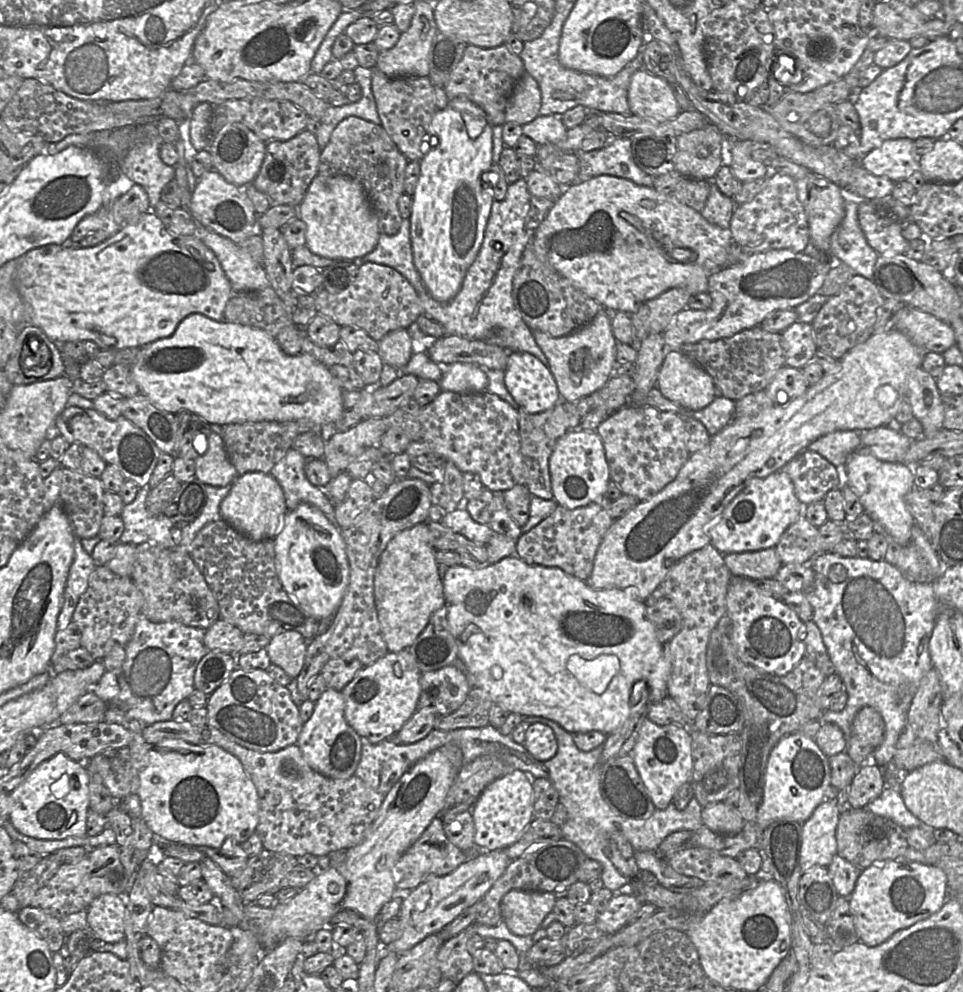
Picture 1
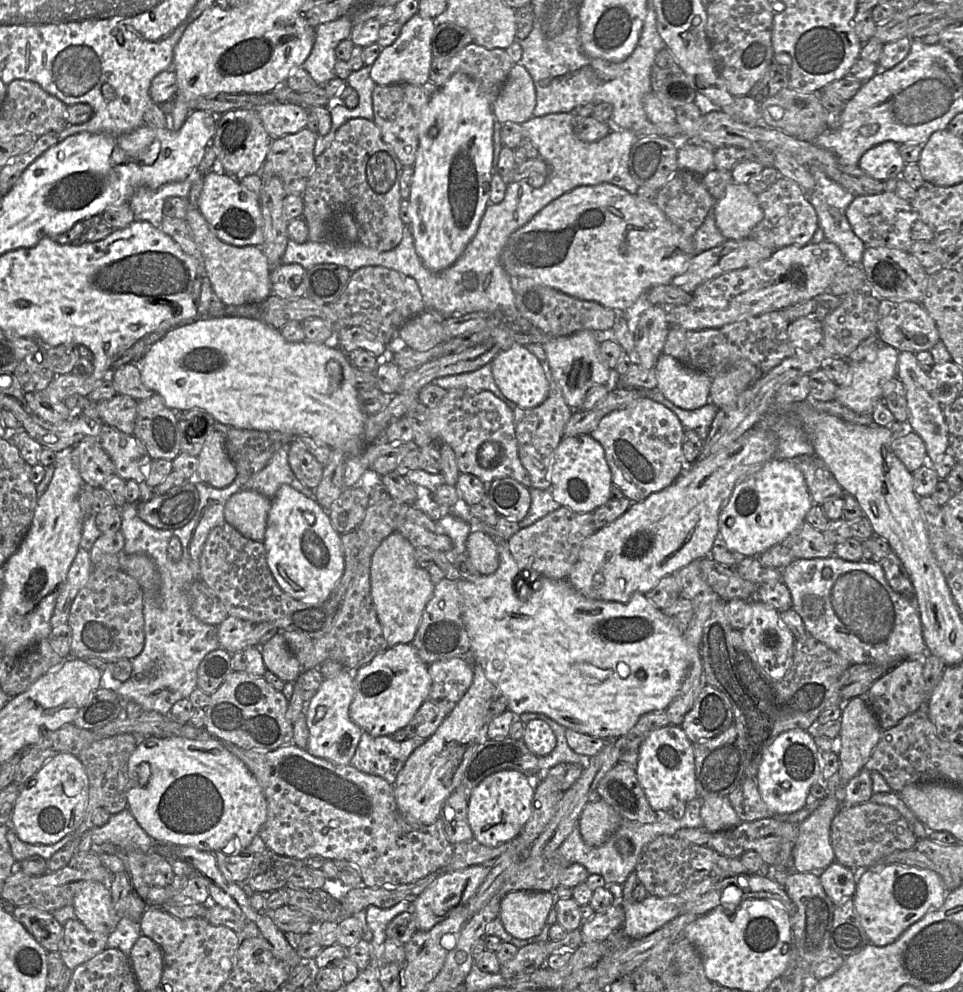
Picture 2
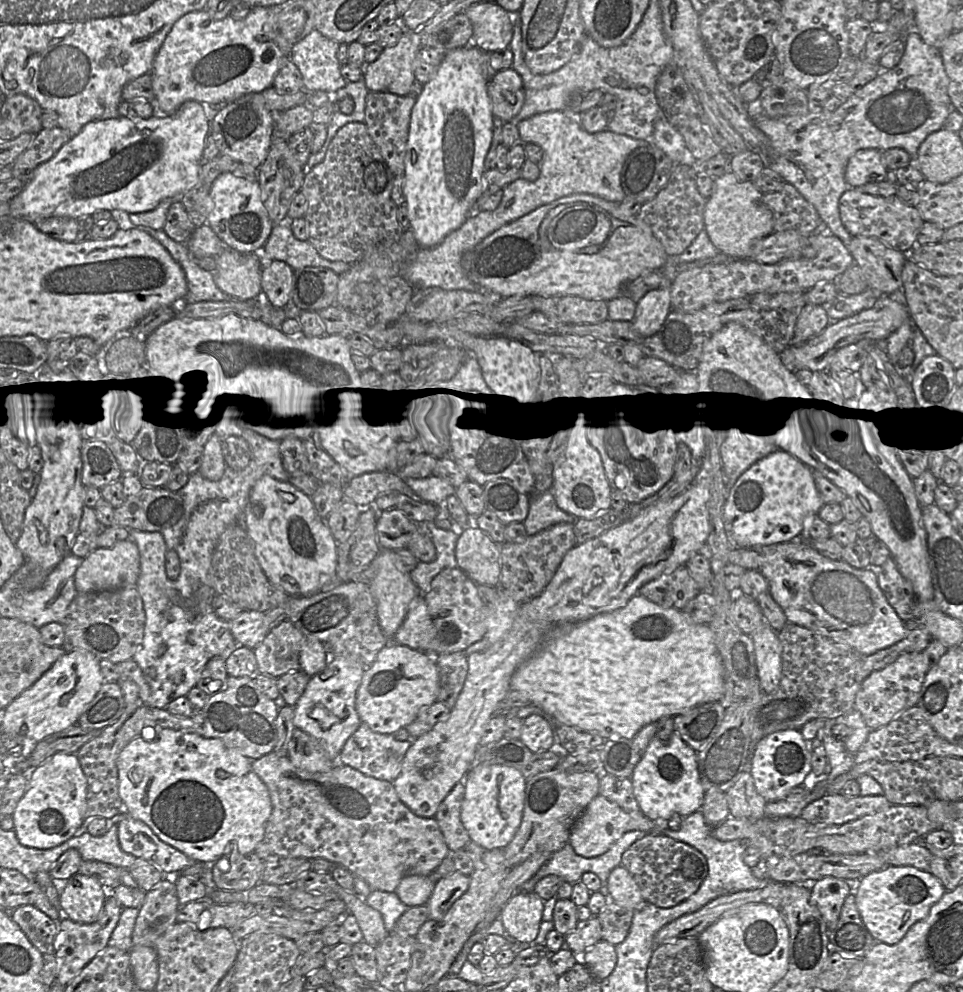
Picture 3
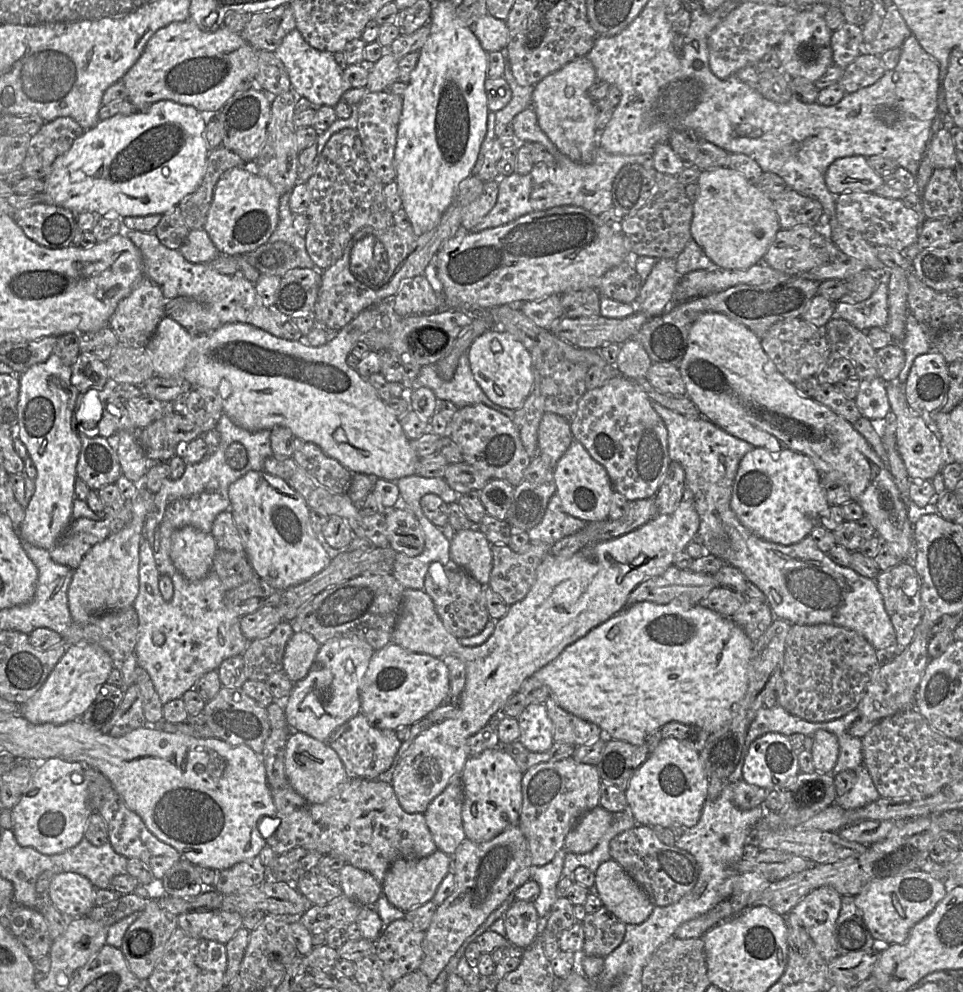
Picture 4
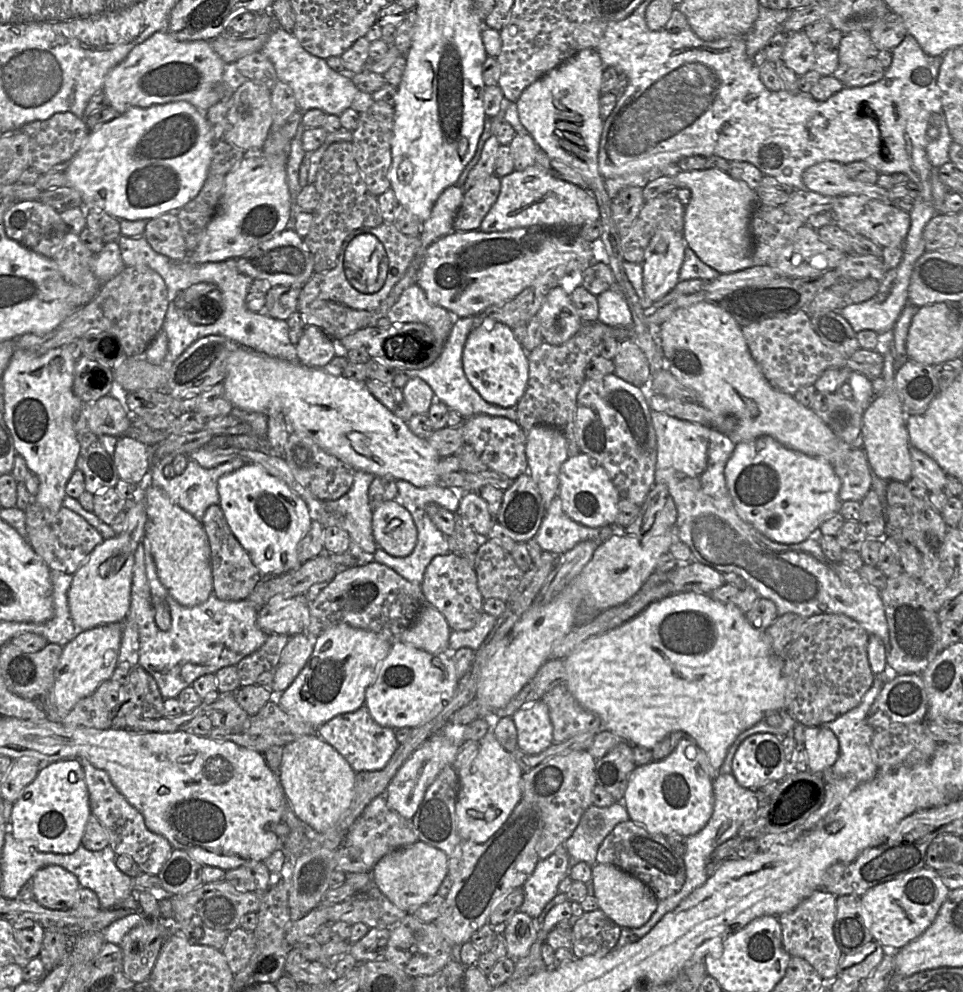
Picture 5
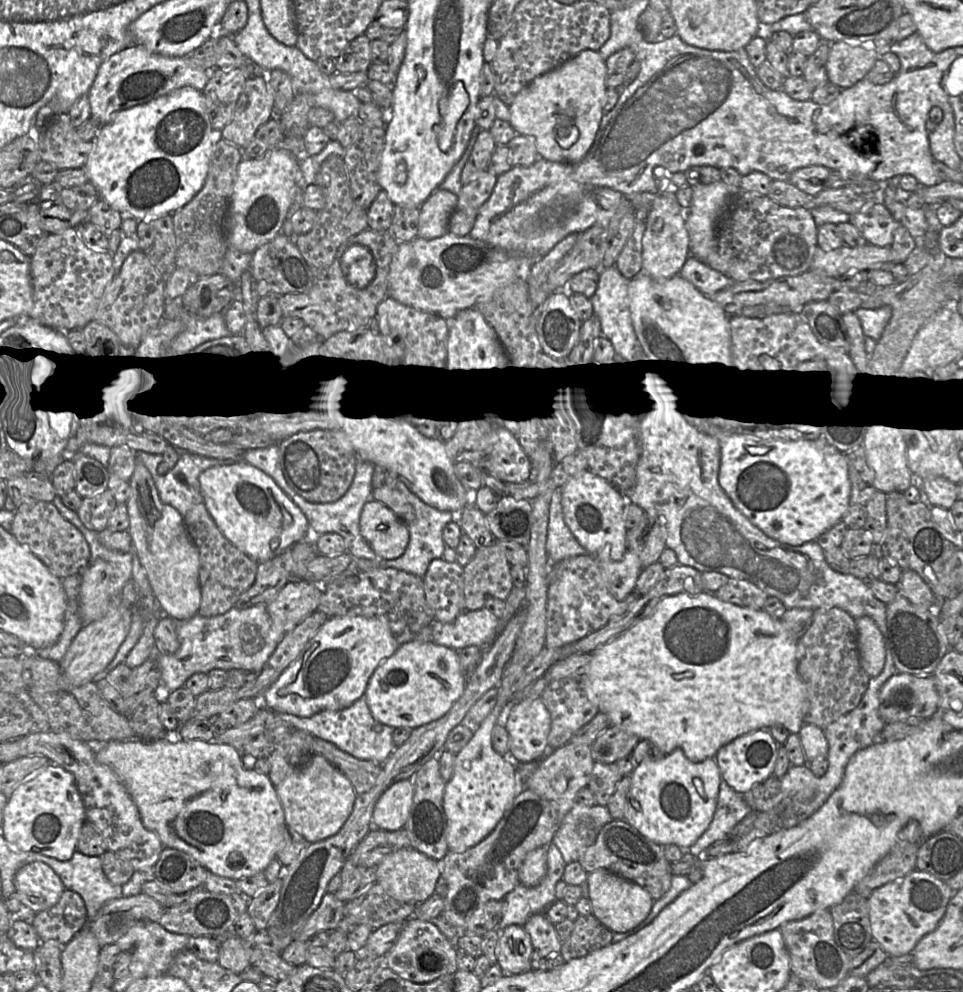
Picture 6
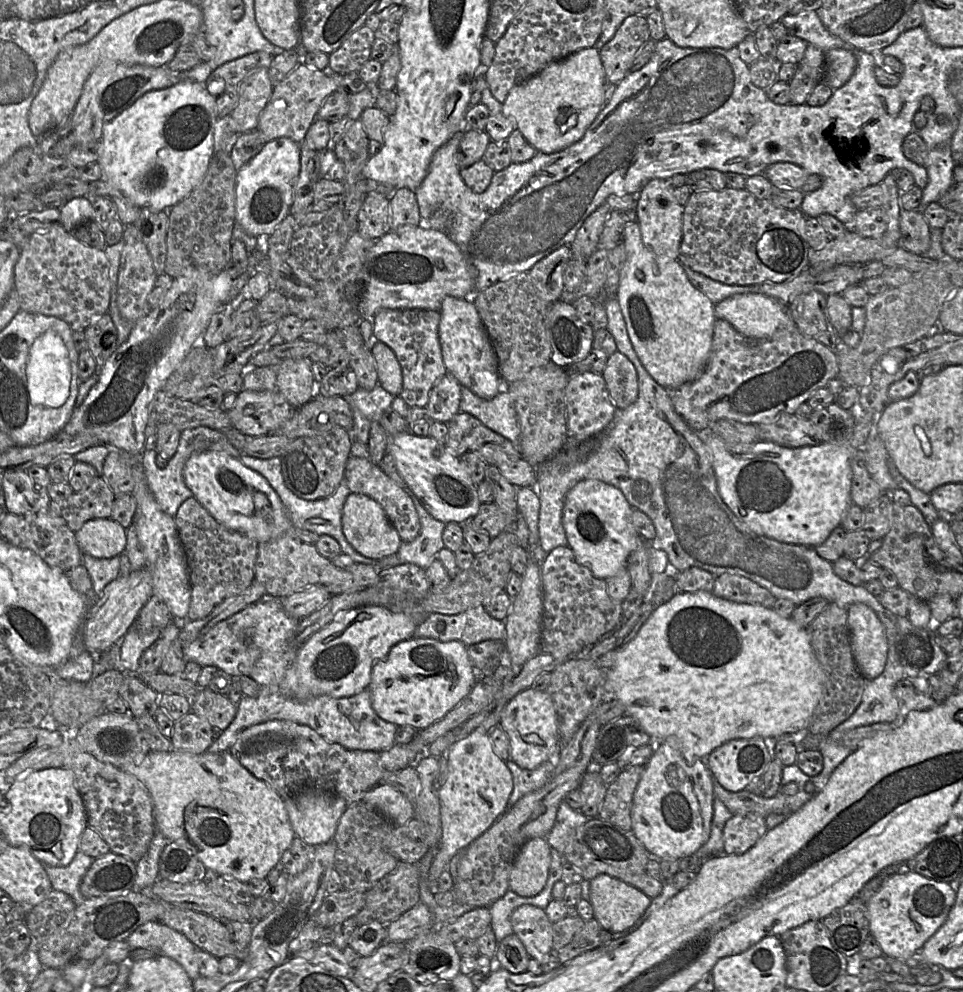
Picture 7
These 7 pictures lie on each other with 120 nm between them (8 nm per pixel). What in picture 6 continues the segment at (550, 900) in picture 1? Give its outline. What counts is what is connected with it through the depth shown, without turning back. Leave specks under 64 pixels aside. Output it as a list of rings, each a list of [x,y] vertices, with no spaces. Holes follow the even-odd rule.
[[[513,924],[500,931],[496,963],[506,974],[520,974],[530,970],[533,951],[530,936],[524,927]]]

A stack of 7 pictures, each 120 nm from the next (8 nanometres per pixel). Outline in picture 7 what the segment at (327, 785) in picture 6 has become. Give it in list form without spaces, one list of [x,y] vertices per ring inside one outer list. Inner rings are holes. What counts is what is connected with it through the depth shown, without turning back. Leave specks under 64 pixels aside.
[[[302,790],[283,800],[295,835],[312,846],[327,843],[333,839],[337,824],[348,807],[343,798],[318,790]]]

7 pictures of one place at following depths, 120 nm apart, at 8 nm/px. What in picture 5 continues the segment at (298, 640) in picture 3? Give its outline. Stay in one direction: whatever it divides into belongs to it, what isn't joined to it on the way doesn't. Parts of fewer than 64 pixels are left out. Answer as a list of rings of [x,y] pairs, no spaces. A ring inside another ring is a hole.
[[[271,634],[258,650],[238,662],[236,667],[240,685],[256,684],[257,678],[263,672],[274,672],[288,640],[286,635]]]

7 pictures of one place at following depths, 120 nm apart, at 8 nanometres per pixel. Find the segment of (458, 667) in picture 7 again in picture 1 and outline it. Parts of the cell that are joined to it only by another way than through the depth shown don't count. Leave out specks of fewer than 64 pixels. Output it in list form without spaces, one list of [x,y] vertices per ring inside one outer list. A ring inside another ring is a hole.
[[[409,649],[388,652],[373,664],[363,667],[341,691],[346,721],[364,741],[370,743],[381,742],[398,733],[417,710],[421,675]]]

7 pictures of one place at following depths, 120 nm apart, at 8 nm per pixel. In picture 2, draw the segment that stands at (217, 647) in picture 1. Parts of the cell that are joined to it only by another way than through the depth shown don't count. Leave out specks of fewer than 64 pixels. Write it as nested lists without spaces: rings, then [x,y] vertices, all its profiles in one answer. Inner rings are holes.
[[[228,616],[218,626],[218,640],[221,648],[230,654],[259,646],[255,639],[255,624],[235,616]]]

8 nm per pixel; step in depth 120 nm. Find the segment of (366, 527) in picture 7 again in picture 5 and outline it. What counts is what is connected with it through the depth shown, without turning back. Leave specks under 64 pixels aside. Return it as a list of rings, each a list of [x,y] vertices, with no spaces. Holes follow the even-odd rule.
[[[395,500],[383,501],[372,512],[372,533],[377,548],[395,557],[412,553],[417,528],[409,511]]]

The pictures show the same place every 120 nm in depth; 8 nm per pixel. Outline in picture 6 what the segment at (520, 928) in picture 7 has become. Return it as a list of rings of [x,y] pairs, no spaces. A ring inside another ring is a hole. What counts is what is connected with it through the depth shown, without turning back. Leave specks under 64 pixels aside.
[[[545,913],[531,915],[523,926],[529,934],[533,948],[548,958],[560,953],[562,942],[559,939],[555,925],[550,922]]]

